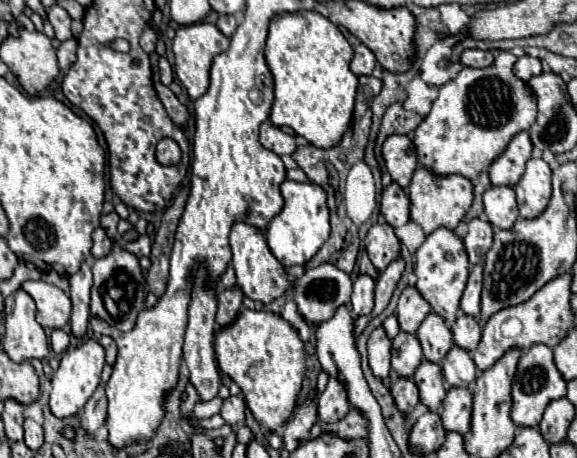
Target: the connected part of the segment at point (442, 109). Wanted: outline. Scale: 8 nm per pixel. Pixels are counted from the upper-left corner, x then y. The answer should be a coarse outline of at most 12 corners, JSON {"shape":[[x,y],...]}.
{"shape":[[501,50],[439,88],[419,162],[475,178],[529,130],[537,100]]}

